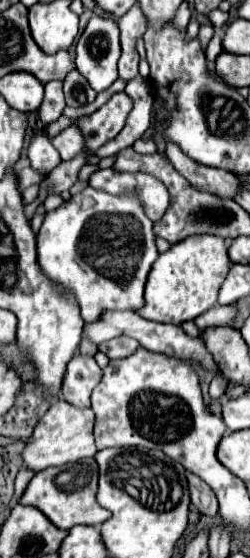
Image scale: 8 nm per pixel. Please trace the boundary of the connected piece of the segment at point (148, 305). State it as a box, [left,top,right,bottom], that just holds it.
[137,237,229,325]

